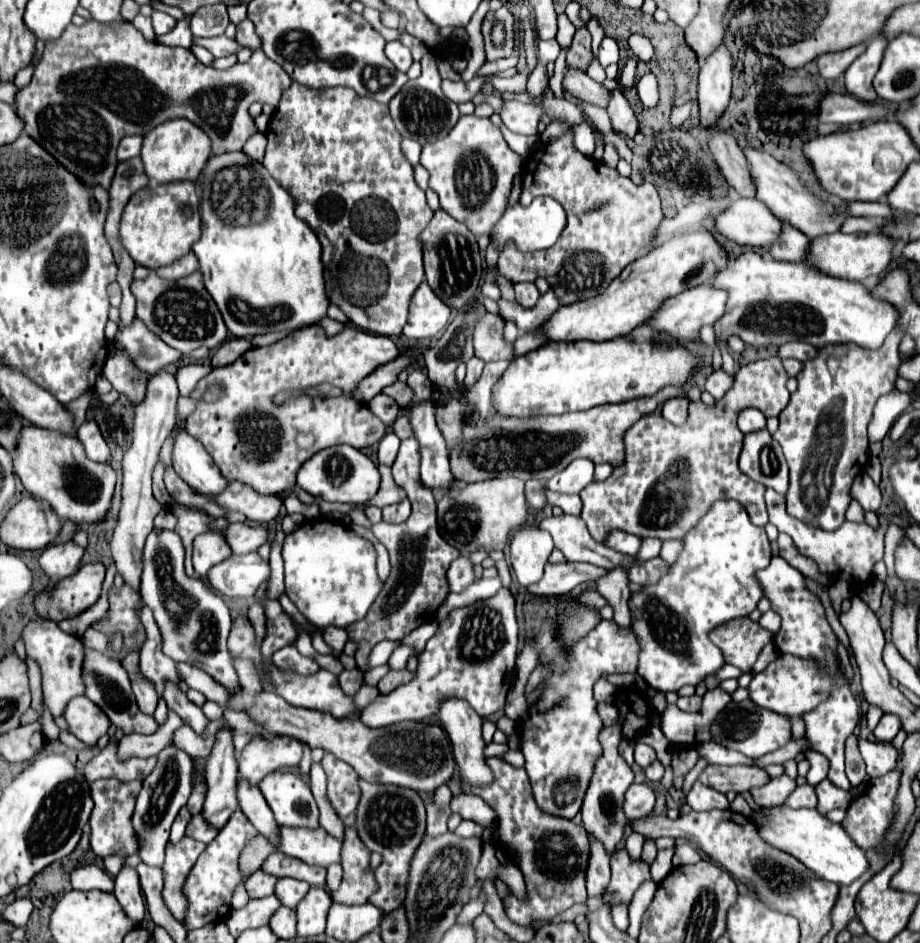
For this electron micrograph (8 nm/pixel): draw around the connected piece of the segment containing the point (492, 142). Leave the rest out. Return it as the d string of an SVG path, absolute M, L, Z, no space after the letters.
M461 115L445 139L423 145L421 165L431 175L429 187L439 195L441 207L479 237L489 235L491 227L505 213L513 177L521 169L521 157L509 149L499 127L489 119Z

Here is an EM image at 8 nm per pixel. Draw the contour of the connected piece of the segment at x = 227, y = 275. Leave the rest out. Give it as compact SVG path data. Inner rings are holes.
M243 151L213 155L205 169L201 171L197 179L197 187L201 189L201 221L203 221L203 235L193 245L193 253L199 259L199 271L203 273L203 281L211 297L215 299L227 329L235 337L255 337L269 331L283 331L283 329L295 329L317 323L321 317L325 317L329 299L325 293L325 281L323 281L323 263L321 263L321 245L315 235L315 231L295 215L295 201L291 199L289 191L283 189L267 171L261 169L253 159L247 159ZM225 169L251 169L255 171L259 183L265 187L269 195L269 205L265 219L251 225L231 225L225 223L213 205L213 193L221 193L217 189L219 175Z

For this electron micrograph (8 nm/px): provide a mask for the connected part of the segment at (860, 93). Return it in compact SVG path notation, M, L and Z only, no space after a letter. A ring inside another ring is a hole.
M883 33L875 35L875 39L869 41L863 55L859 55L851 67L845 71L845 87L851 95L857 99L875 101L877 93L873 89L873 77L879 71L879 65L883 61L883 53L887 49L887 37Z

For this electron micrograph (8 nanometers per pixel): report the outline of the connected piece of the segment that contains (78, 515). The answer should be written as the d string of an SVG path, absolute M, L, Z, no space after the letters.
M85 421L79 427L77 437L55 435L55 431L37 425L23 425L15 445L13 471L33 497L47 501L63 519L73 519L75 523L97 523L105 517L115 489L115 471L105 465L107 459L109 447L95 421Z

